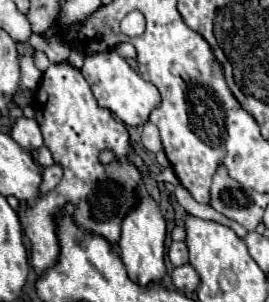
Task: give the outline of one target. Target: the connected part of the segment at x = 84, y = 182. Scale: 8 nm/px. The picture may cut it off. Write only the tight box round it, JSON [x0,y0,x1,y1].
[17,64,141,274]

